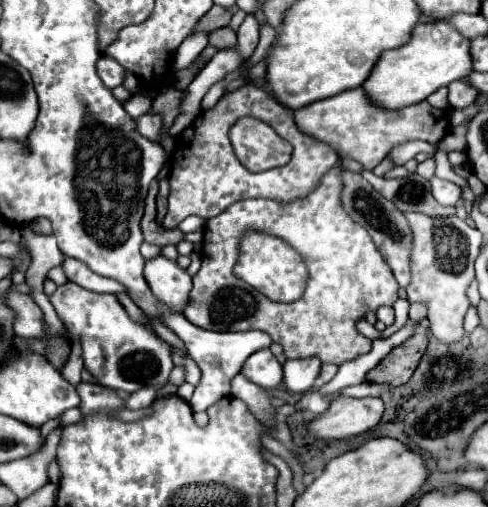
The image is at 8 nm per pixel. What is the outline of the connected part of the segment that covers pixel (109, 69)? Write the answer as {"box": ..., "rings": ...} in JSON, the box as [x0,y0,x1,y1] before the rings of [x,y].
{"box":[97,55,127,89],"rings":[[[101,55],[101,57],[99,57],[97,71],[99,71],[101,81],[103,81],[109,89],[115,89],[115,87],[123,85],[125,73],[127,73],[127,71],[123,71],[121,65],[119,65],[113,57],[109,57],[109,55]]]}

